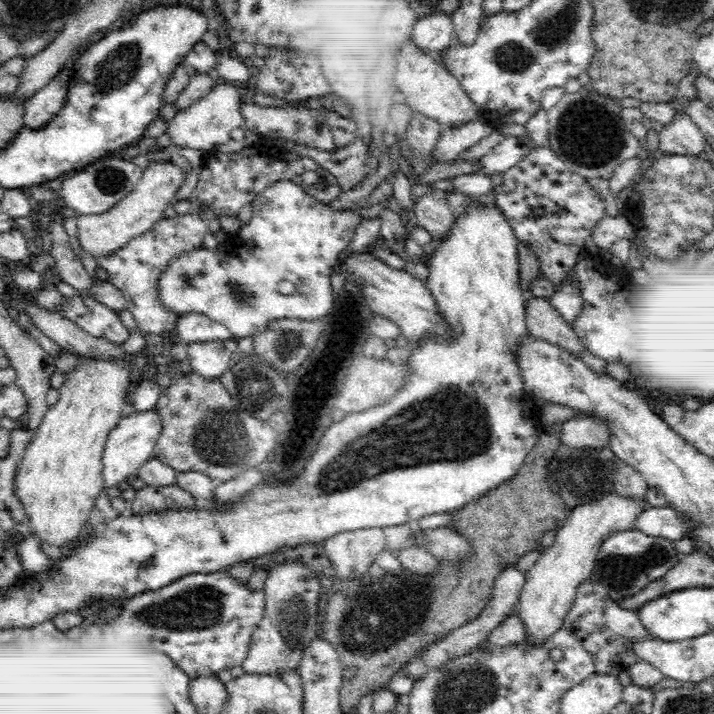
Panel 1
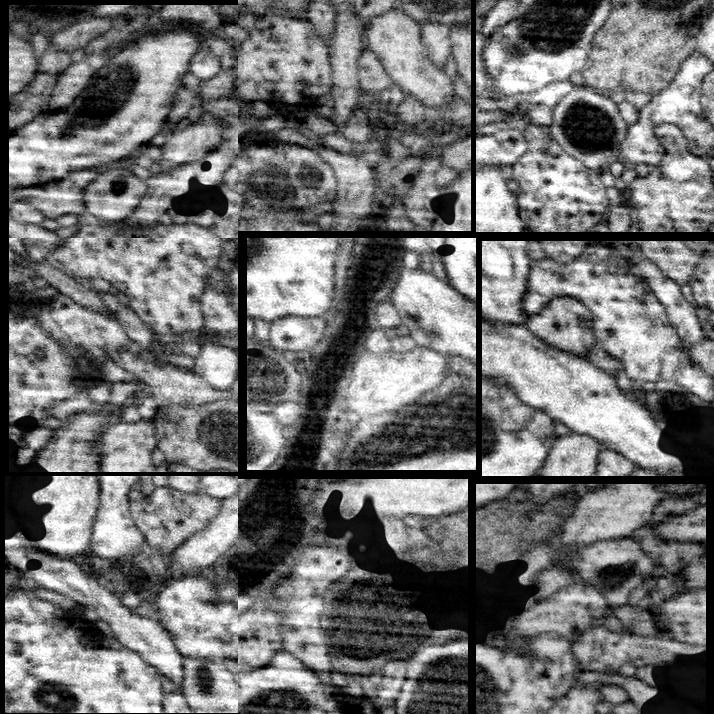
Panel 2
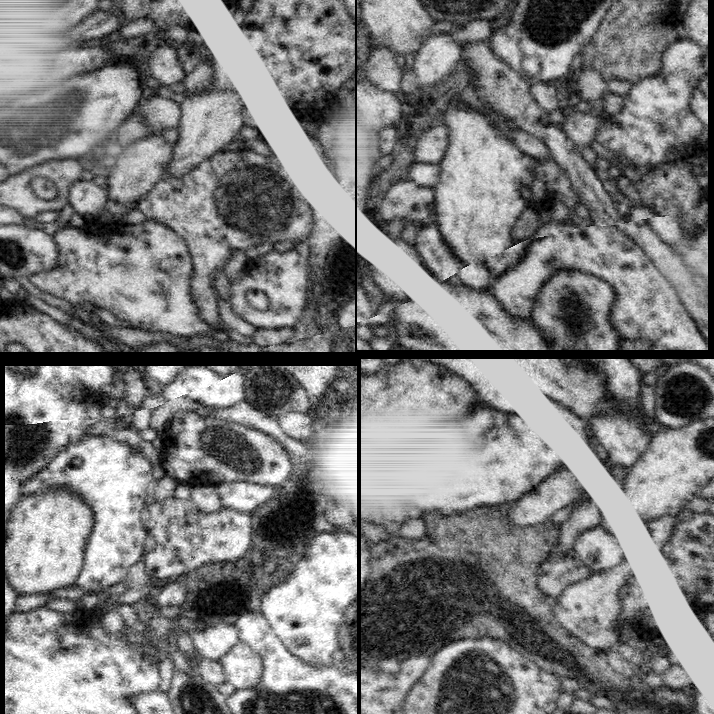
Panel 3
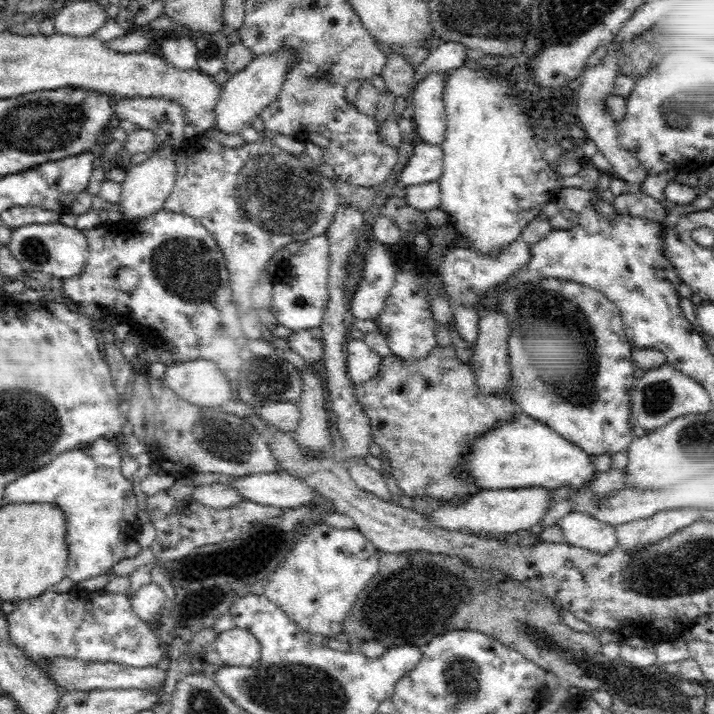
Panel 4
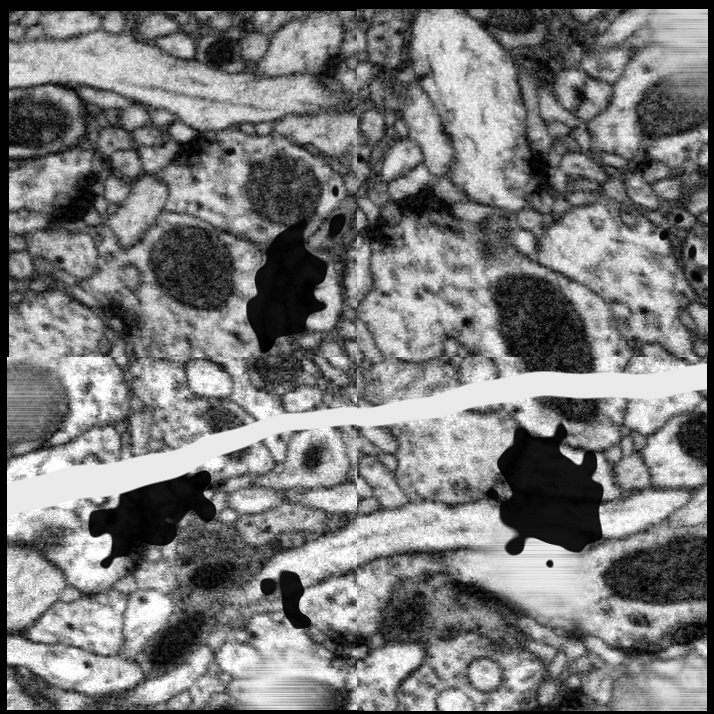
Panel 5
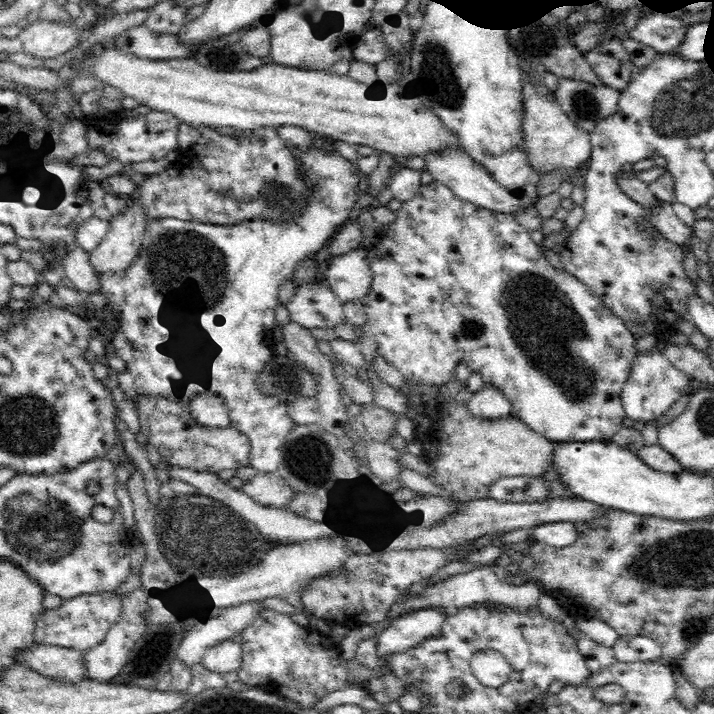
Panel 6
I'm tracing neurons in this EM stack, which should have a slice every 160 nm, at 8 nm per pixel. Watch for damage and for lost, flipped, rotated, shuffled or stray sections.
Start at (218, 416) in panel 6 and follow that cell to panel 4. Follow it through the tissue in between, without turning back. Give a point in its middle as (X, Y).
(198, 382)

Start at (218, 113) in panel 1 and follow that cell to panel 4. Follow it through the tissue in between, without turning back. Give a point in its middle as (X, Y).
(147, 186)

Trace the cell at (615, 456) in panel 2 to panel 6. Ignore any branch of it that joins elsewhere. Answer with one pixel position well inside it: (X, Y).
(452, 284)

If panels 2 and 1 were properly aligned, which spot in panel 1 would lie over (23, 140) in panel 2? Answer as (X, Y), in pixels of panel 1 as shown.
(15, 135)

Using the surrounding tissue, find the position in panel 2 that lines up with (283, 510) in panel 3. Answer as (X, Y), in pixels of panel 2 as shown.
(265, 502)

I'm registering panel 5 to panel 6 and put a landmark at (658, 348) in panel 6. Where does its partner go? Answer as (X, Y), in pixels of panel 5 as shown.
(649, 346)

